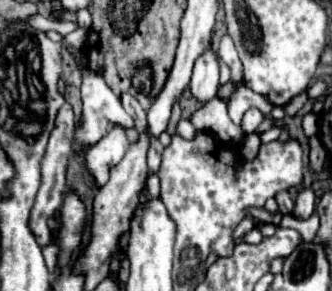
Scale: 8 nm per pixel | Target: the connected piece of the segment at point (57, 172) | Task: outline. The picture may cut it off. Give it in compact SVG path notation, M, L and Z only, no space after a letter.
M66 102L60 111L58 111L58 117L56 117L56 127L50 135L50 141L48 141L48 151L44 155L44 163L42 163L42 185L40 185L40 191L36 195L36 203L34 203L34 209L32 209L32 215L30 215L30 223L32 223L32 231L38 239L38 243L44 247L48 241L50 241L50 231L48 231L48 225L46 225L46 219L50 215L54 215L60 205L62 205L62 195L66 191L66 165L68 165L68 153L72 149L72 135L74 135L74 111L72 106Z

